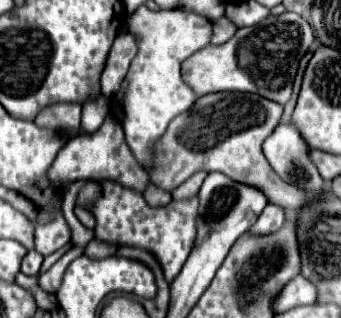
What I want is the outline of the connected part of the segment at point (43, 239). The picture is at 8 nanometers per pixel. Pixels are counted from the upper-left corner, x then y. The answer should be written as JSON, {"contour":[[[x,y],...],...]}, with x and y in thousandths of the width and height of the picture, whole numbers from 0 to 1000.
{"contour":[[[164,673],[158,692],[141,698],[141,704],[129,704],[129,711],[106,704],[106,786],[111,786],[123,805],[147,805],[152,792],[176,786],[194,761],[199,761],[199,704],[194,704],[194,692],[188,692],[182,673]]]}

